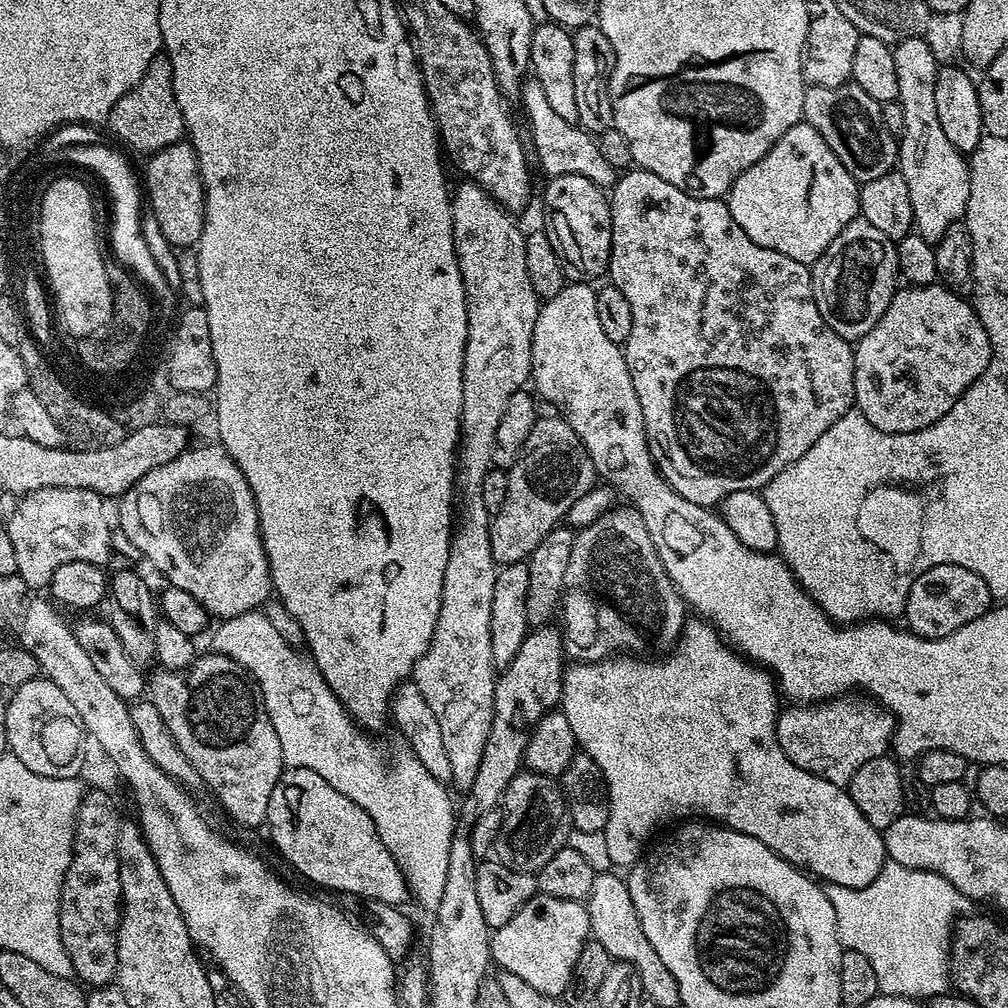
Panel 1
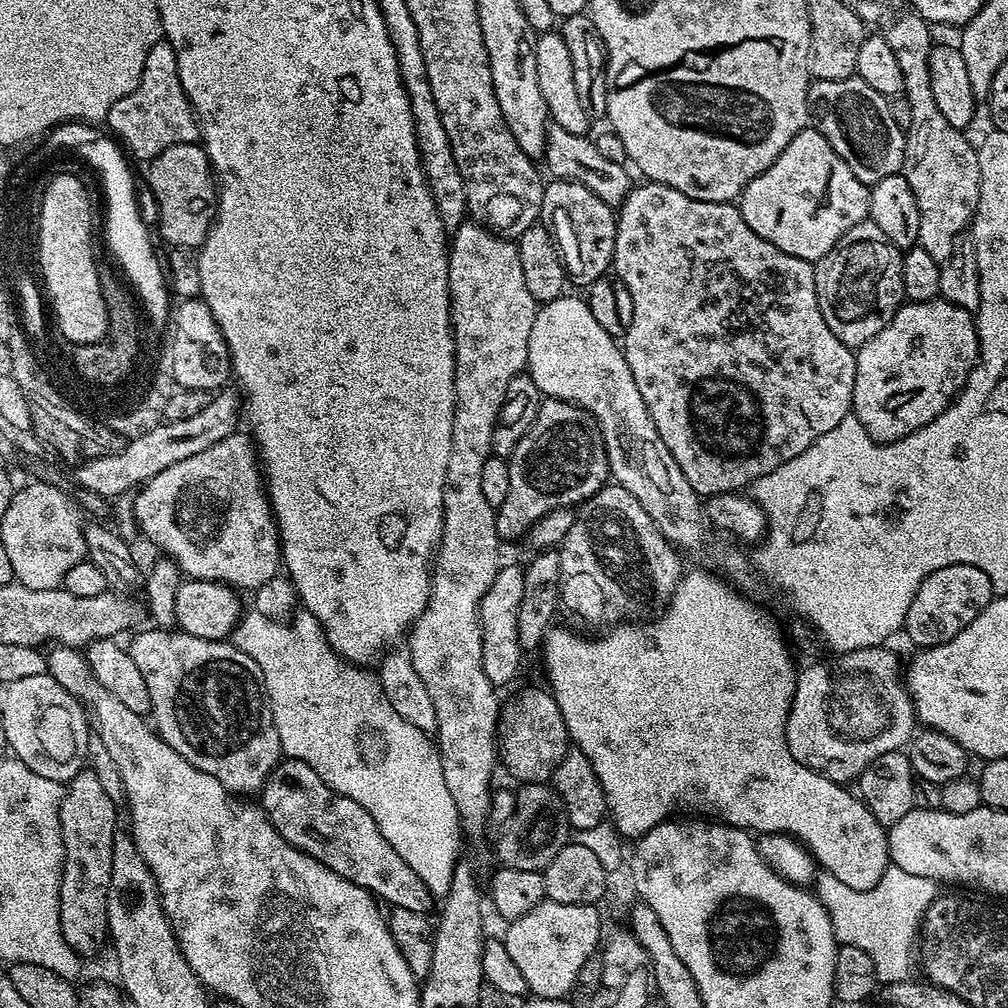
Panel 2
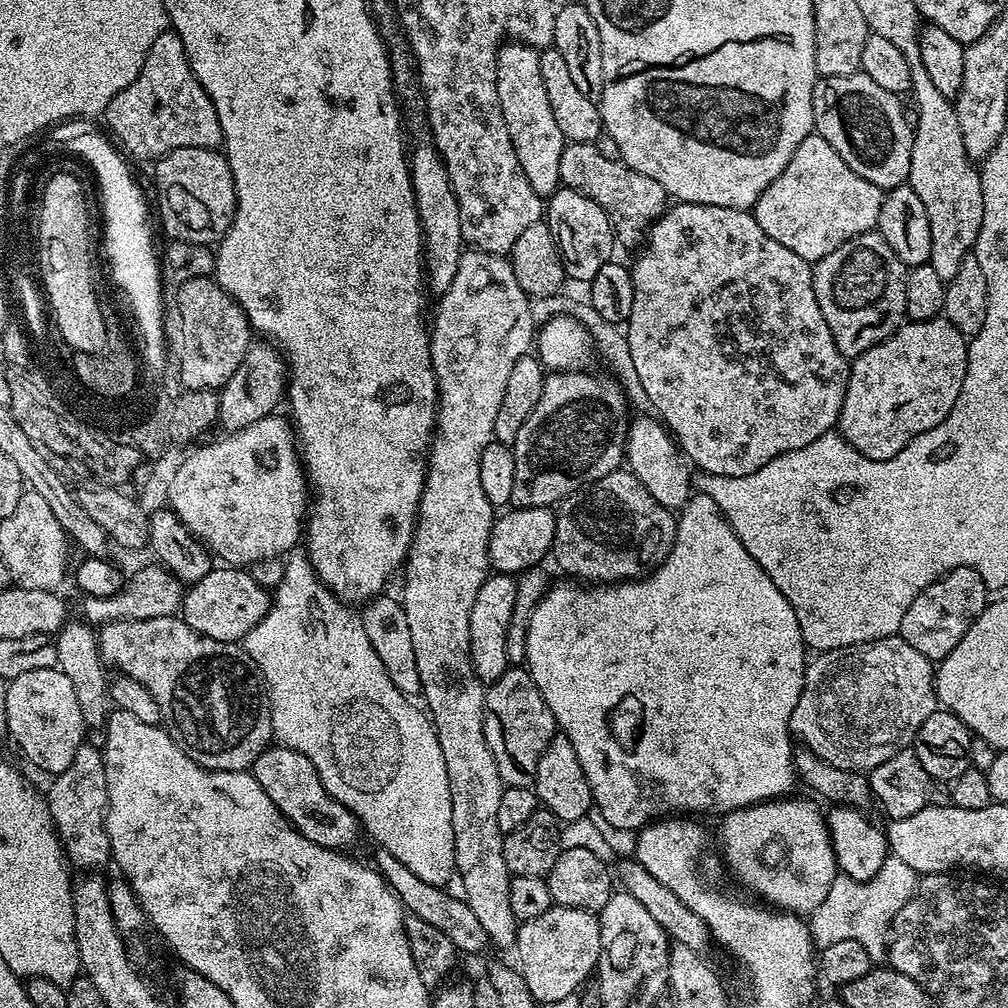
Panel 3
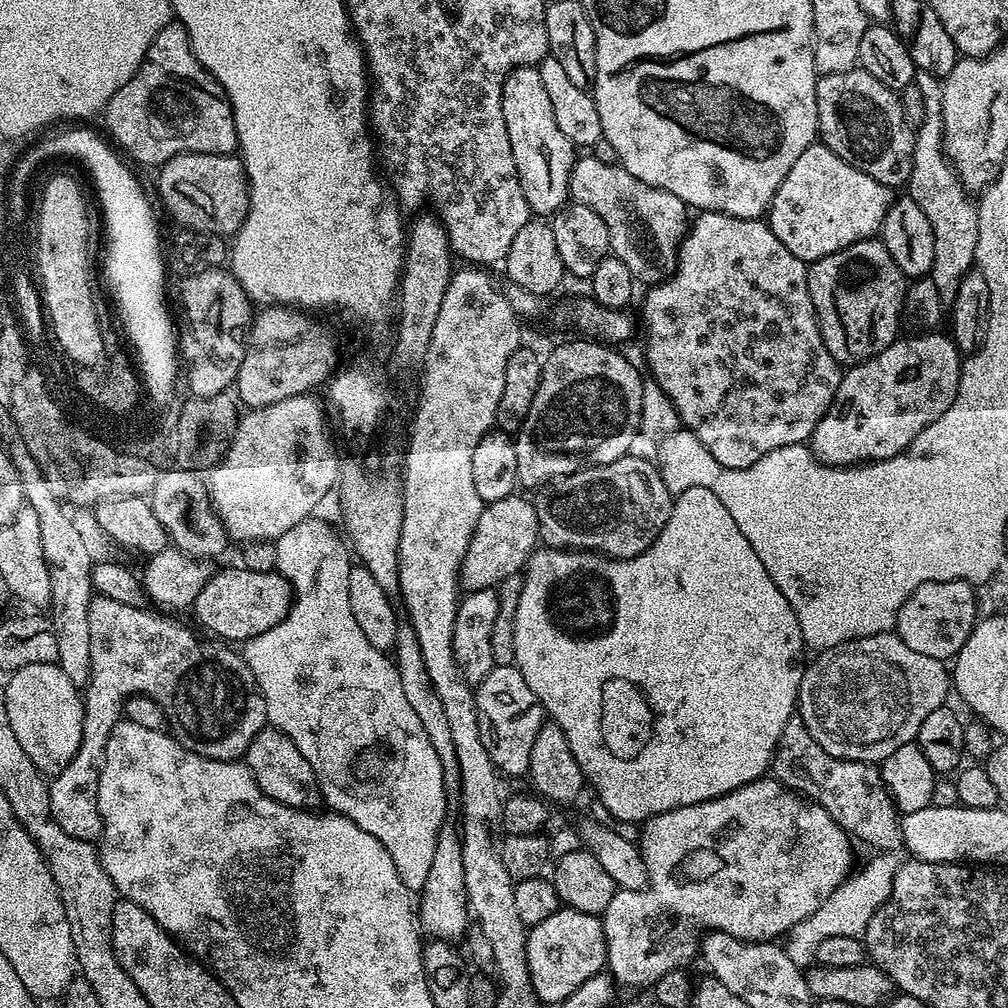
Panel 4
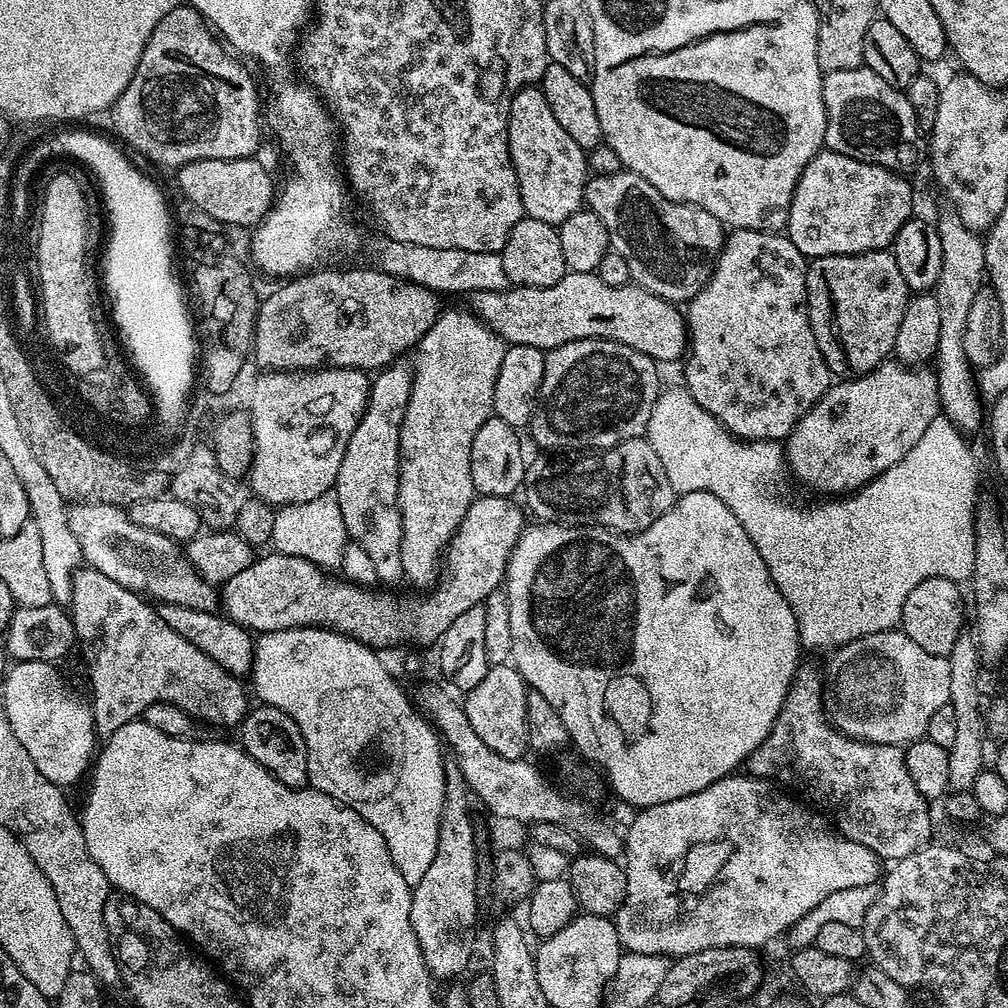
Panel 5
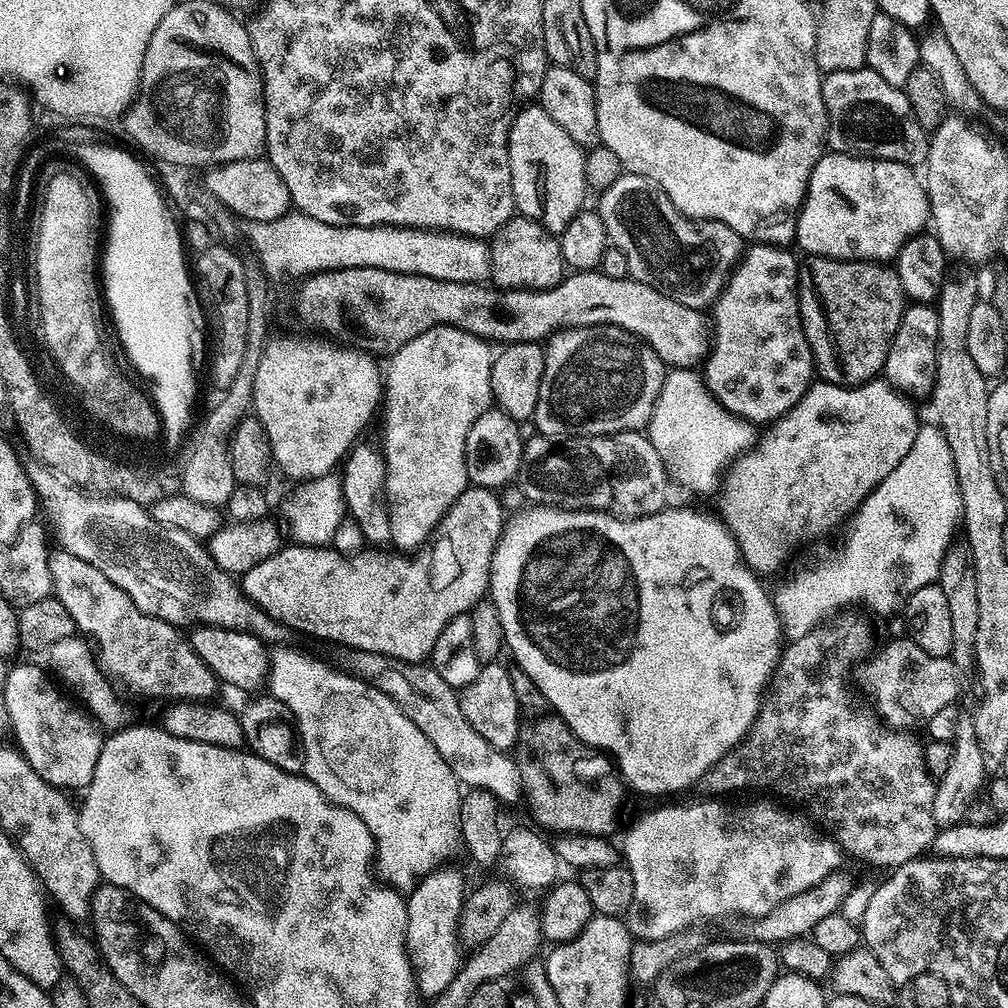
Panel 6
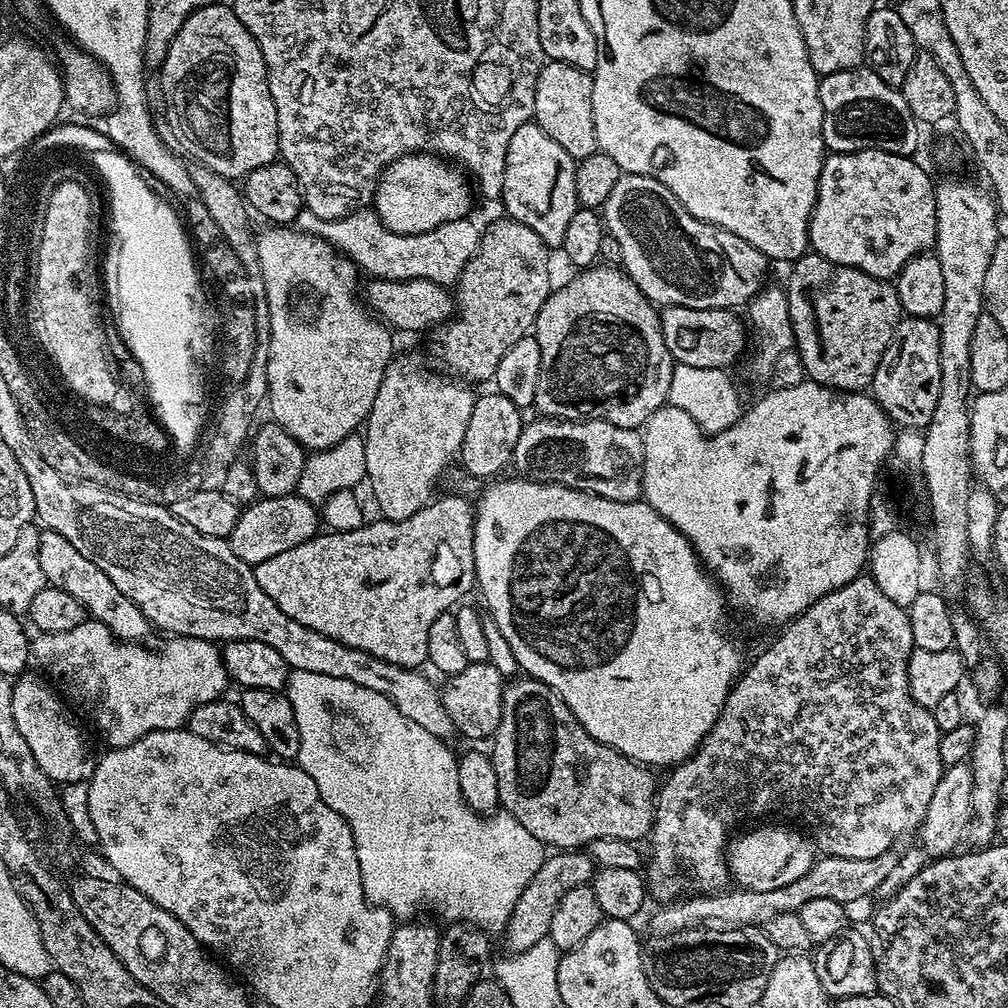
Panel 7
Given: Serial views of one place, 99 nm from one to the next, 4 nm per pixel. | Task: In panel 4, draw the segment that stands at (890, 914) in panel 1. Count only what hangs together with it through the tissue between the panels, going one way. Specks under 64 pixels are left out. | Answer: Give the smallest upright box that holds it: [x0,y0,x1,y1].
[782,855,898,970]

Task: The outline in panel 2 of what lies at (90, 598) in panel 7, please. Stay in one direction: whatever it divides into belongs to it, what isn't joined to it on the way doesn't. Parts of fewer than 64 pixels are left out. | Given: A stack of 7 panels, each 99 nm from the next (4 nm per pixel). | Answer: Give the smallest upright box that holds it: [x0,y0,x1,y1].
[60,626,282,958]

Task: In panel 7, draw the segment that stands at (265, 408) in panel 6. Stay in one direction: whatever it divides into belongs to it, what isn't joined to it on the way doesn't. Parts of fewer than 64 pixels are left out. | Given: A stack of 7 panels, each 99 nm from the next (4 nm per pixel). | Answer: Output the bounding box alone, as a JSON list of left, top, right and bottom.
[256,226,394,450]

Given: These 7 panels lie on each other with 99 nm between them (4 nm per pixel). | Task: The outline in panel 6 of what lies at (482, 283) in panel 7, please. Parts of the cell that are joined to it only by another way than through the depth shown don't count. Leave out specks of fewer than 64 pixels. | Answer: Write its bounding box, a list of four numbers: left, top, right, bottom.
[490,214,566,290]

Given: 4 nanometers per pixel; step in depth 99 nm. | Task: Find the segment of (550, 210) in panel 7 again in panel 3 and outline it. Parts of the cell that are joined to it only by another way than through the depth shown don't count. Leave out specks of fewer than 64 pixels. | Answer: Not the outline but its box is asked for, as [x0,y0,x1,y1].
[496,42,566,198]

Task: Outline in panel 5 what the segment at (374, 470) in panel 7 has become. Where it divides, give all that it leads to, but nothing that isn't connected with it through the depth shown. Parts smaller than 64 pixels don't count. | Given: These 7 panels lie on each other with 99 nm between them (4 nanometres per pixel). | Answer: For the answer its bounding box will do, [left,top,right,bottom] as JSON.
[398,308,505,590]

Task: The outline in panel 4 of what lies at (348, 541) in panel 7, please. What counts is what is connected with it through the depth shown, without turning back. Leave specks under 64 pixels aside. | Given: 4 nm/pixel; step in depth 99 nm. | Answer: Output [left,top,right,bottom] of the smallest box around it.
[194,494,542,642]

